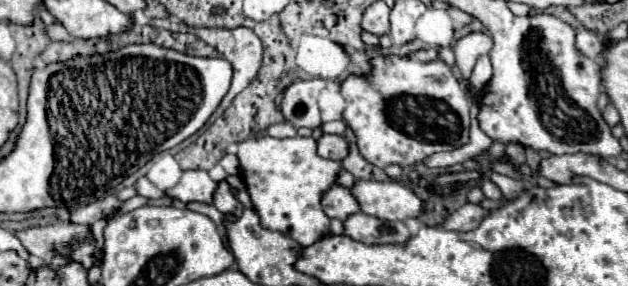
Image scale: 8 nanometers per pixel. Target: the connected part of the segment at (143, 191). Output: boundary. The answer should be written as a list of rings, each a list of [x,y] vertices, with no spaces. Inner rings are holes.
[[[140,177],[140,179],[134,183],[134,187],[136,187],[138,195],[142,195],[142,197],[146,197],[146,199],[160,199],[160,197],[164,197],[164,193],[162,193],[160,189],[156,189],[146,177]]]

